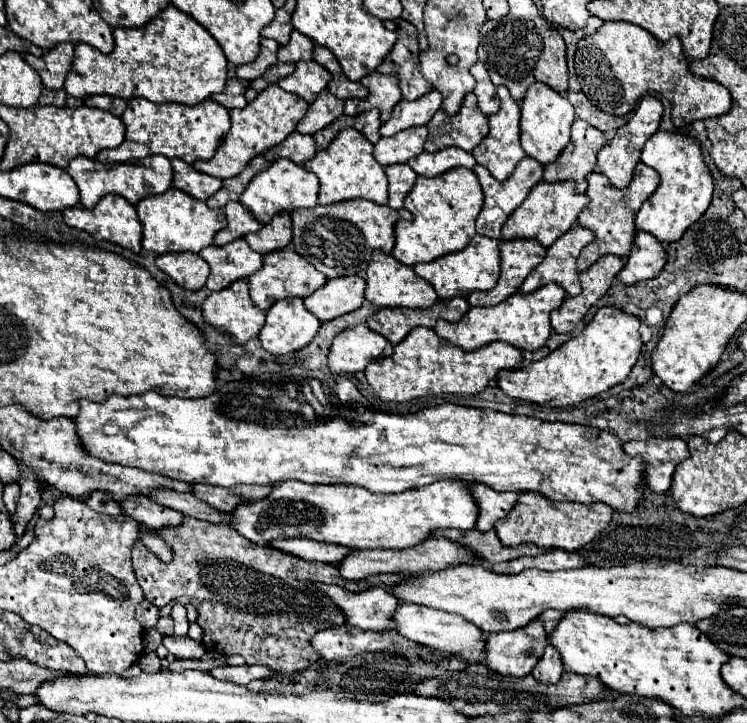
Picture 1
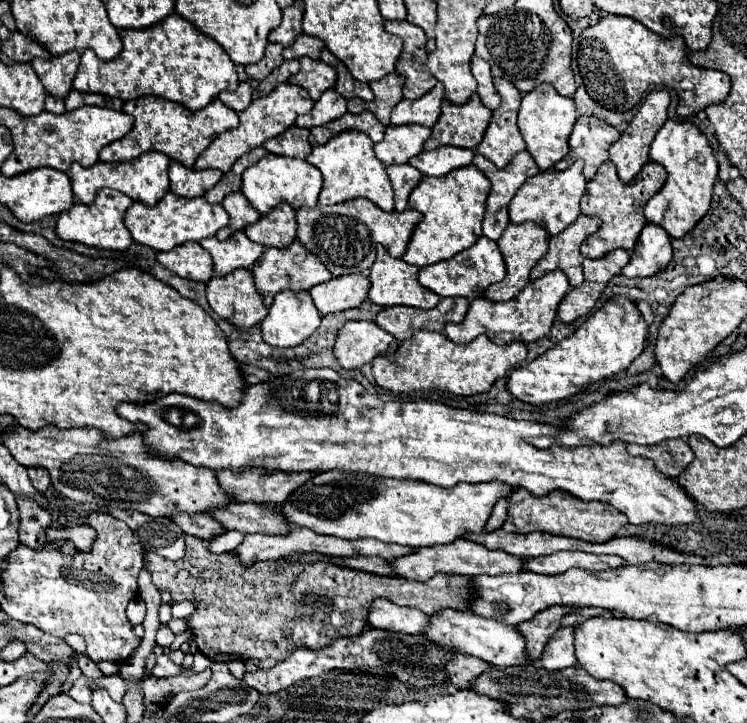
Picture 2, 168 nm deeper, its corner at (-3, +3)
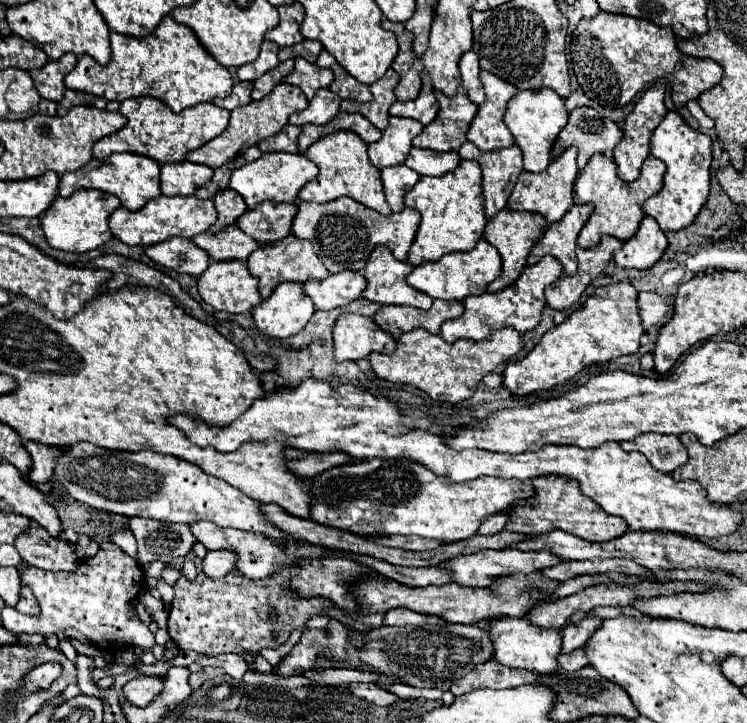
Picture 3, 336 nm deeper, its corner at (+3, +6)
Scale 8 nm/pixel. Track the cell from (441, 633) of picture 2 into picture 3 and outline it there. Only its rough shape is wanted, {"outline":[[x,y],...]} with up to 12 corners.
{"outline":[[524,619],[490,621],[494,659],[556,673],[560,629]]}

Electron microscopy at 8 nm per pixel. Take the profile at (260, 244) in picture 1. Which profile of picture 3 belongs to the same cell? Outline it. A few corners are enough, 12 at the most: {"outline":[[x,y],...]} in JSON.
{"outline":[[264,201],[236,225],[258,243],[290,235],[296,203]]}

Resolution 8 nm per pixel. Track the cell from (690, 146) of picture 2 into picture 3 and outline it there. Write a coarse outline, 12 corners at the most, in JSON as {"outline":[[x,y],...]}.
{"outline":[[676,111],[650,153],[668,171],[642,209],[664,233],[692,225],[710,193],[712,139]]}

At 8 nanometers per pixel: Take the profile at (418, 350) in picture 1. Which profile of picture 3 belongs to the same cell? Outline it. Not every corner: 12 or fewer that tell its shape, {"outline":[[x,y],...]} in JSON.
{"outline":[[512,327],[486,341],[446,343],[426,329],[372,353],[380,379],[434,401],[472,397],[482,377],[514,357]]}

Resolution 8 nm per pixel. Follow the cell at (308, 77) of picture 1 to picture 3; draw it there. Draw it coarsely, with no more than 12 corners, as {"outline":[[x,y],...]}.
{"outline":[[296,59],[284,83],[296,85],[306,99],[332,83],[328,69]]}

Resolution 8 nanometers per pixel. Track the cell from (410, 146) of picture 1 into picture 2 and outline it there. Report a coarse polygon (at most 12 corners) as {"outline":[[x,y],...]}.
{"outline":[[418,124],[388,126],[374,146],[386,166],[422,152],[432,134]]}

